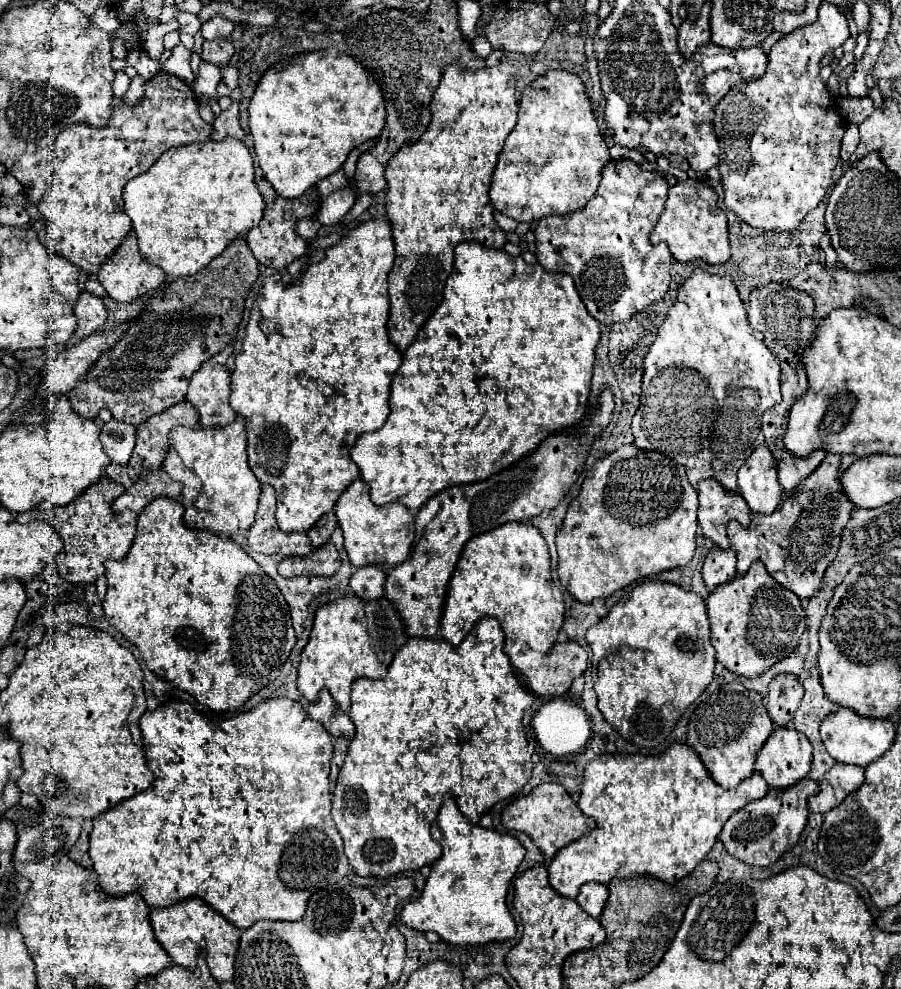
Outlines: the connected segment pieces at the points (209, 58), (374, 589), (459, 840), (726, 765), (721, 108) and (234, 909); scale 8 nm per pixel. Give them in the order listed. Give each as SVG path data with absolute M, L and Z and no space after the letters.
M216 38L216 40L206 40L202 46L202 62L210 62L214 66L226 66L230 62L230 58L234 56L234 46L232 42L224 40L224 38Z
M364 566L356 570L350 578L350 592L362 600L376 600L384 594L386 572L380 566Z
M450 796L444 798L440 812L431 826L431 834L442 846L442 856L434 862L422 896L404 906L400 914L402 922L418 932L436 932L444 942L454 946L478 946L488 942L510 940L516 934L516 924L506 906L506 896L508 896L508 886L520 862L526 856L524 846L512 834L486 830L480 828L478 824L472 824L468 818L462 816L462 812L456 808L456 802Z
M730 682L696 706L690 716L686 744L700 756L710 778L722 788L730 790L756 772L756 754L760 752L772 730L774 724L762 704L762 696L754 690L744 688L740 682Z
M824 2L814 24L782 36L772 46L768 54L768 68L762 78L744 86L734 86L716 106L714 130L722 150L718 168L726 192L726 206L748 226L770 232L790 232L792 228L798 228L804 216L824 198L840 158L840 144L848 124L836 112L836 104L830 100L826 82L820 78L820 60L840 48L848 36L850 30L844 14L834 4Z
M290 698L264 700L250 712L244 712L232 718L204 716L192 704L182 702L182 700L162 704L156 710L146 712L140 718L140 730L142 730L142 742L144 742L144 756L156 780L152 782L148 790L140 792L138 796L132 796L130 800L120 802L116 808L110 808L108 812L94 818L88 854L94 862L94 870L98 874L98 882L102 890L110 896L124 896L130 892L140 892L140 896L152 908L166 908L186 898L198 896L206 900L216 912L220 912L228 922L232 922L240 930L250 928L258 920L286 920L286 922L300 920L300 916L304 916L306 912L306 904L310 896L316 890L322 890L342 880L350 868L348 858L344 854L342 836L336 830L336 824L330 814L328 774L330 774L334 740L328 736L328 732L324 732L324 726L320 722L306 720L306 718L308 716L302 710L302 706Z

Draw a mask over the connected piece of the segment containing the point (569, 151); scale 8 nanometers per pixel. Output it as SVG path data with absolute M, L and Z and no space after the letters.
M560 70L556 86L540 90L528 86L522 92L518 124L506 138L494 170L490 186L492 206L516 222L534 222L544 216L582 210L598 190L600 172L610 162L608 150L610 146L598 130L582 80Z

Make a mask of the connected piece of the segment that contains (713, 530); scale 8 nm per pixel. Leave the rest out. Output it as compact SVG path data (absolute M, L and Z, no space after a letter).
M714 480L698 482L698 498L698 526L702 536L712 540L714 546L730 550L726 536L728 522L736 520L744 528L750 524L750 508L744 504L744 498L740 494L724 494Z

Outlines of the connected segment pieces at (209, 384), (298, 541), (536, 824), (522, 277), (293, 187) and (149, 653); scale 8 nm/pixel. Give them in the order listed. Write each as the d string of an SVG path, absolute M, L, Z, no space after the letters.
M206 362L190 380L186 400L198 410L200 426L224 426L236 418L228 404L230 372L226 366Z
M262 486L260 504L256 512L256 522L248 530L248 546L254 552L270 556L306 556L312 546L310 538L304 532L284 534L276 524L276 496L272 488Z
M540 784L528 796L516 798L502 812L502 824L508 830L528 834L532 842L542 850L546 860L550 860L560 848L568 846L572 840L578 840L586 832L596 828L596 822L580 812L576 802L570 798L570 794L560 784Z
M464 242L454 250L454 270L446 280L444 288L444 300L440 308L430 316L430 320L424 324L424 328L418 332L414 344L404 352L402 366L396 372L392 380L392 392L390 392L390 416L386 424L376 432L362 434L354 448L352 448L352 460L360 468L360 478L370 486L370 498L376 506L384 506L388 502L400 502L410 510L418 510L424 506L434 494L460 484L474 484L480 480L486 480L500 470L510 468L530 452L534 452L548 436L558 434L566 428L574 428L580 424L586 408L588 408L588 396L590 396L590 380L592 380L592 366L594 366L594 350L600 340L602 328L588 316L588 310L584 308L576 288L574 280L568 274L554 274L540 264L526 264L520 256L510 256L504 250L496 248L484 248L480 242Z
M334 48L298 54L270 66L256 86L248 112L254 150L264 178L288 200L298 198L310 186L340 170L348 154L362 142L380 136L386 124L386 100L380 84L370 78L360 62Z
M156 498L156 500L152 500L152 504L148 504L140 512L138 528L136 528L136 538L134 538L134 544L132 544L130 552L126 554L124 560L108 562L106 564L108 592L106 592L106 598L104 598L104 604L102 604L104 606L104 614L106 614L106 620L114 628L118 628L124 634L124 638L128 638L128 642L132 642L142 652L142 658L144 658L146 666L156 676L160 676L162 680L172 682L180 690L186 690L188 694L192 694L196 698L198 704L204 704L204 706L208 706L214 712L234 712L252 694L256 694L260 688L264 688L266 684L276 680L282 664L286 662L290 650L296 644L296 634L294 634L294 628L292 628L292 622L290 622L290 616L288 616L286 600L284 600L284 596L280 596L280 590L276 588L274 580L270 576L266 576L260 570L260 566L238 544L234 544L228 538L214 536L210 532L190 530L190 528L184 526L182 516L184 516L184 506L180 502L168 500L168 498Z

